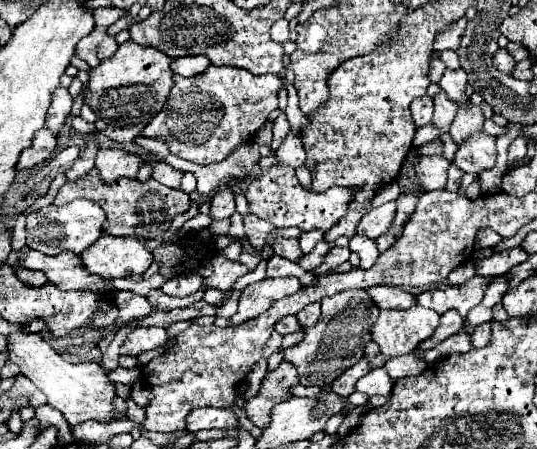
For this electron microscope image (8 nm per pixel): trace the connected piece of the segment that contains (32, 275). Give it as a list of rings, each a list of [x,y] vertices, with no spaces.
[[[18,266],[18,268],[16,268],[16,276],[18,276],[22,282],[26,282],[28,286],[42,286],[42,284],[48,282],[48,278],[46,278],[46,274],[44,274],[42,270],[28,270],[28,268],[24,268],[24,266]]]

